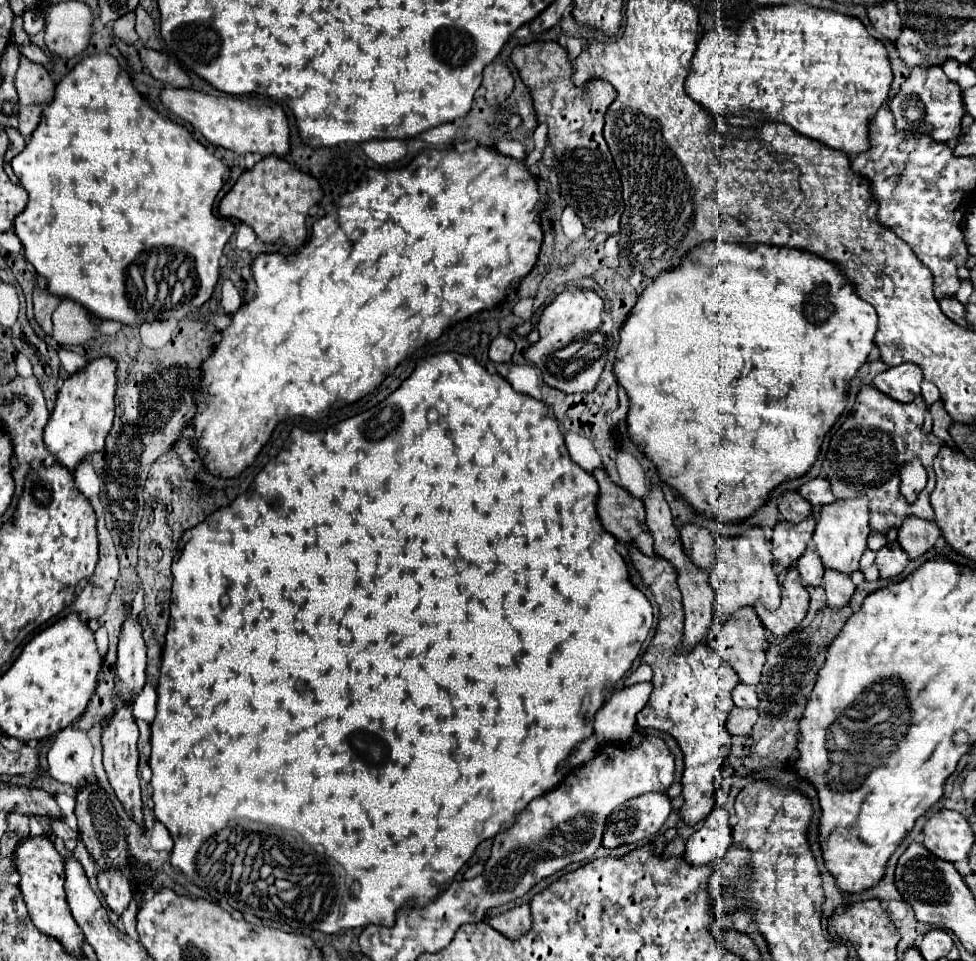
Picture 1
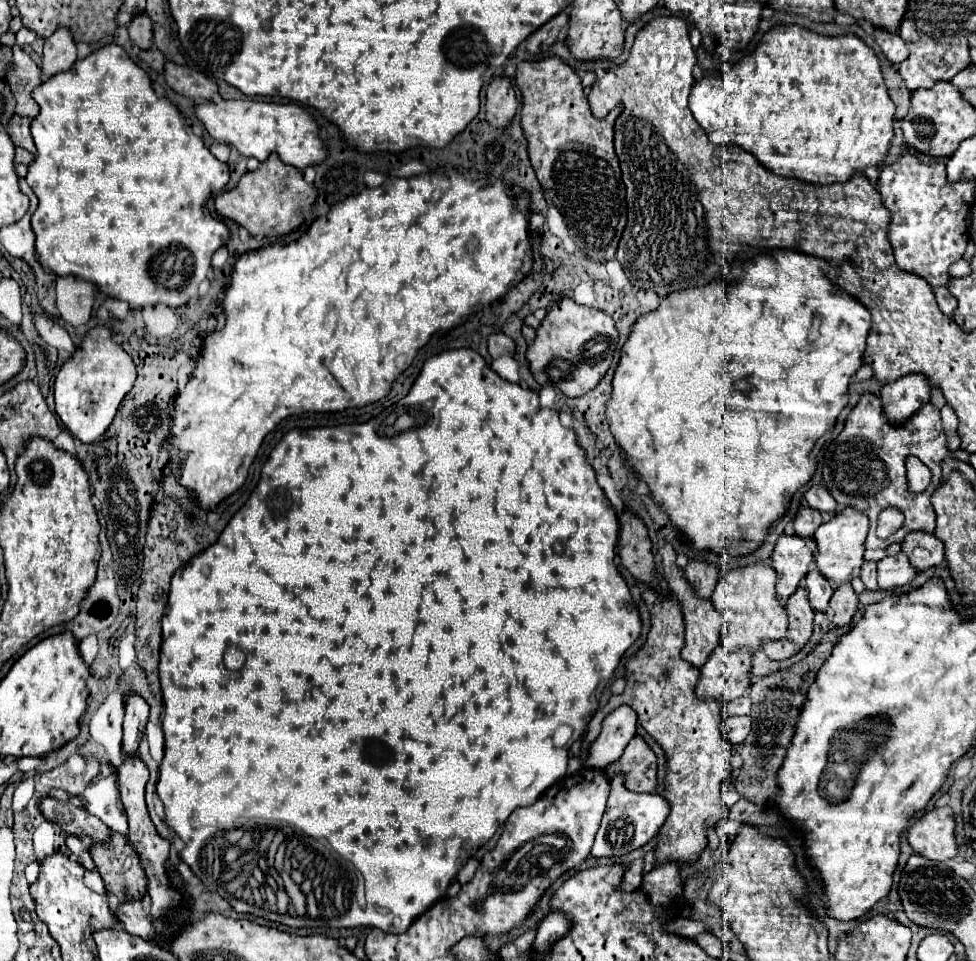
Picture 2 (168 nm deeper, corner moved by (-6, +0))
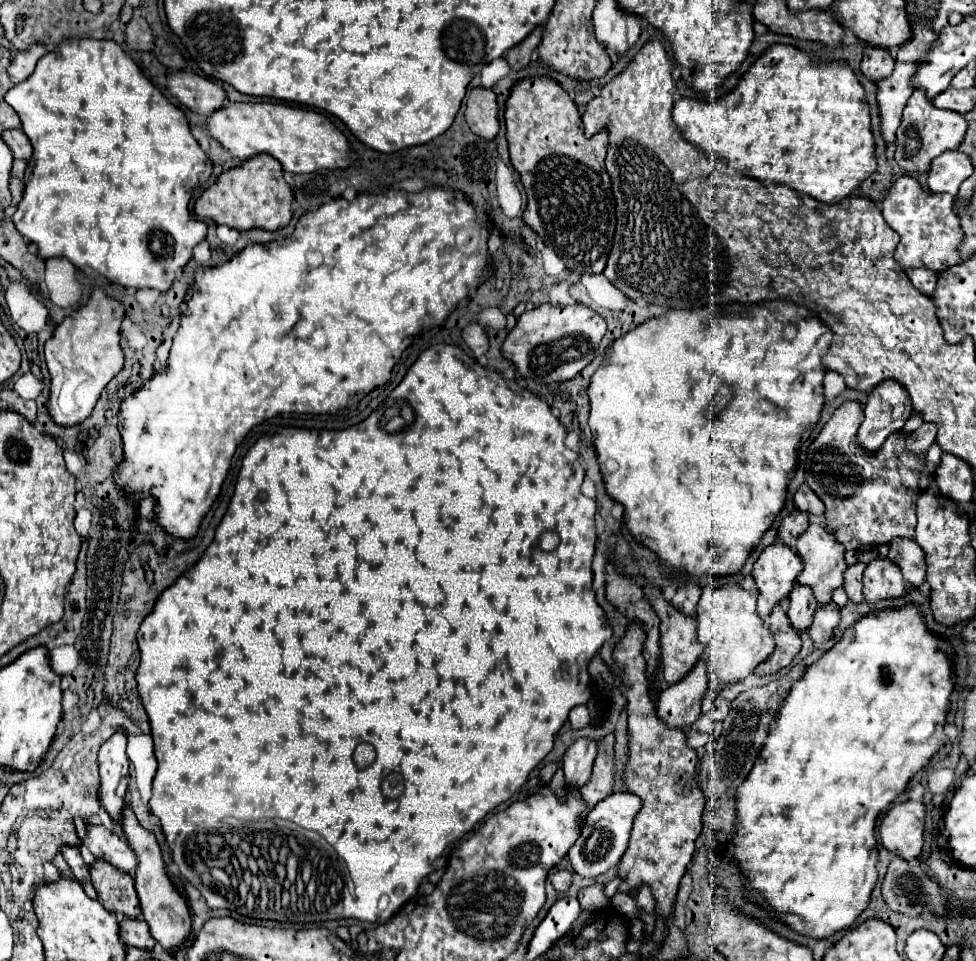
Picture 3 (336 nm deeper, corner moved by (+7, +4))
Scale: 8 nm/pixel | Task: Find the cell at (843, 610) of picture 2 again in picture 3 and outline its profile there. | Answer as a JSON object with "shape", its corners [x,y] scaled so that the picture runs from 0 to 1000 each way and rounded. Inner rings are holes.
{"shape":[[[848,629],[848,633],[838,633],[836,637],[836,645],[832,647],[832,653],[828,653],[830,666],[834,668],[834,672],[840,672],[844,668],[848,668],[855,660],[855,653],[861,647],[861,635],[857,633],[857,629]]]}

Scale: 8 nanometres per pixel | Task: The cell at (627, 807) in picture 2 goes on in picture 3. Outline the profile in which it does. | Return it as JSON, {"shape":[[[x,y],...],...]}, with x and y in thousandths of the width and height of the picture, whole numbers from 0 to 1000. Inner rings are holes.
{"shape":[[[643,823],[628,824],[621,828],[615,837],[611,837],[609,843],[600,851],[600,857],[598,857],[592,874],[582,884],[582,895],[584,895],[586,905],[596,914],[609,914],[609,912],[619,909],[627,901],[633,901],[639,884],[643,882],[648,853],[654,843],[656,843],[656,830],[648,828],[648,825]]]}

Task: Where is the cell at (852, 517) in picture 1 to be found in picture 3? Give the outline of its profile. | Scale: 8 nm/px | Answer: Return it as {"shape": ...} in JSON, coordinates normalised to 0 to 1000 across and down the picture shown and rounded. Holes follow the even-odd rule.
{"shape":[[[830,545],[826,549],[826,554],[818,560],[816,574],[818,574],[818,579],[822,581],[822,587],[824,587],[824,591],[818,599],[818,608],[830,610],[832,616],[834,616],[834,622],[838,624],[840,631],[850,629],[852,616],[863,610],[863,597],[869,591],[867,585],[865,585],[865,568],[857,566],[857,562],[852,562],[852,556],[844,547]]]}

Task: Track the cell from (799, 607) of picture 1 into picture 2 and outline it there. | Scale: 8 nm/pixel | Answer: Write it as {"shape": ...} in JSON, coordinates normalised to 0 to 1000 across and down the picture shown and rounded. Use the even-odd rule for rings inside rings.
{"shape":[[[817,612],[815,618],[806,622],[804,635],[808,639],[806,660],[802,664],[782,668],[782,676],[790,687],[802,687],[802,685],[813,683],[829,668],[831,658],[833,658],[835,637],[829,629],[825,612]]]}

